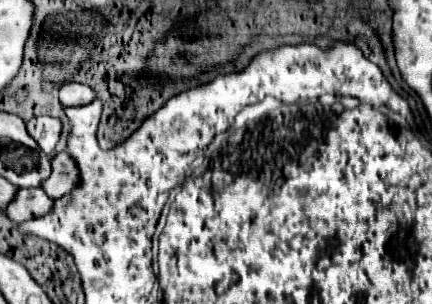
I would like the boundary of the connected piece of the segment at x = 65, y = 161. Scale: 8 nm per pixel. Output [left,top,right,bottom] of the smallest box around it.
[42,152,80,200]

